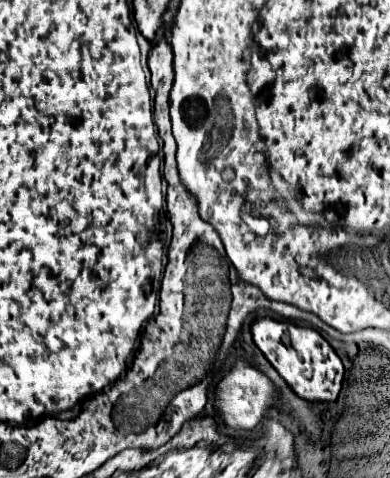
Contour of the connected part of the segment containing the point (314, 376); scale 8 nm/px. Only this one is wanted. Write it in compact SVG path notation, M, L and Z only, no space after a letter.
M258 317L252 323L252 335L260 351L276 367L276 371L286 379L296 395L308 401L336 401L342 379L344 365L328 341L312 327L298 327L290 321L276 321L270 317Z

